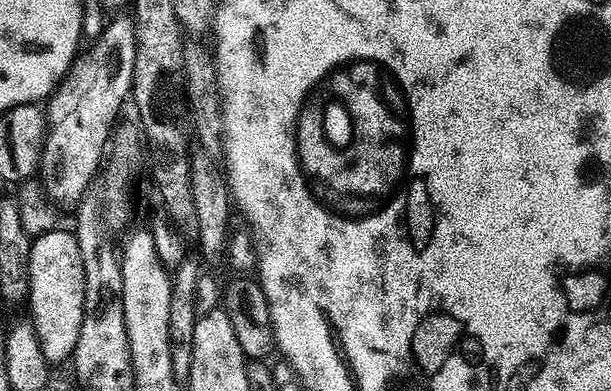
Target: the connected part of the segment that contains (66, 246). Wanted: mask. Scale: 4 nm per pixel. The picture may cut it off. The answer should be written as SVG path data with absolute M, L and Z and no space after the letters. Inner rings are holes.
M71 230L47 231L35 236L30 249L30 281L28 301L30 322L38 337L38 345L50 365L68 363L78 343L78 333L83 319L83 279L82 256L78 241Z

